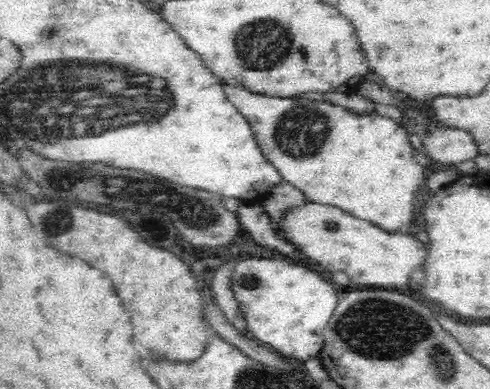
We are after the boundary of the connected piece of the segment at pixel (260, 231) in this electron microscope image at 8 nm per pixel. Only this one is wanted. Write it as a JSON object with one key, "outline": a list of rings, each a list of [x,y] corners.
{"outline":[[[259,202],[242,203],[237,215],[241,228],[248,230],[248,236],[252,236],[256,244],[276,250],[288,258],[296,256],[296,245],[274,231],[273,222]]]}

